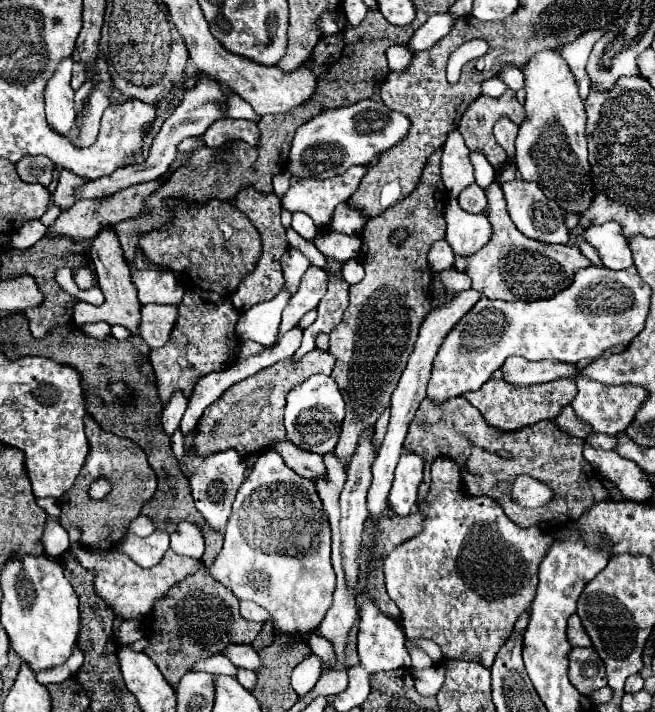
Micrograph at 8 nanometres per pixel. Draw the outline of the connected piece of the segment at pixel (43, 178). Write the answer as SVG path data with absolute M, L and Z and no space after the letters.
M29 155L17 163L17 173L25 183L39 183L47 187L53 181L53 171L55 165L45 155L35 155L35 157Z

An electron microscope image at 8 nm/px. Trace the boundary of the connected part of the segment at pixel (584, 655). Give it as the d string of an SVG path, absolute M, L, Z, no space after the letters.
M575 647L569 655L569 679L579 693L591 695L593 691L607 685L607 673L601 657L593 647L579 649Z

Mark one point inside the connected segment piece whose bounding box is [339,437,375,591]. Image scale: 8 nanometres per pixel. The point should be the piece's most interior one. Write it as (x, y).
(353, 500)

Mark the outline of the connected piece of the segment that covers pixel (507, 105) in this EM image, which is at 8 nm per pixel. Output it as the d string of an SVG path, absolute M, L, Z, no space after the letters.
M507 89L507 93L505 93L503 97L499 97L499 99L481 95L477 101L473 101L473 103L467 107L467 111L463 113L463 119L461 119L461 123L459 123L459 133L463 135L467 147L469 147L471 151L483 153L483 155L487 157L487 161L489 161L495 169L501 169L501 167L509 161L505 149L501 149L501 145L499 145L499 143L495 141L495 137L493 137L493 125L497 123L499 117L509 117L509 119L511 119L513 123L517 123L517 125L523 123L523 119L525 119L525 109L523 109L523 105L517 101L515 91Z

